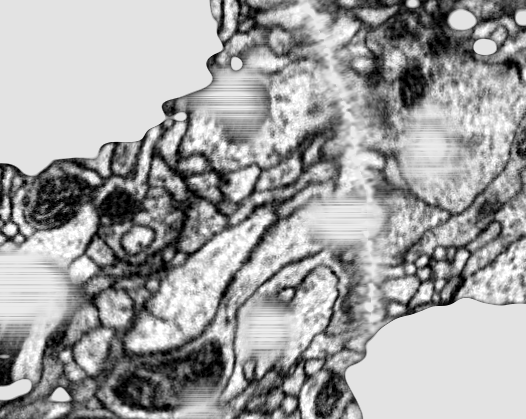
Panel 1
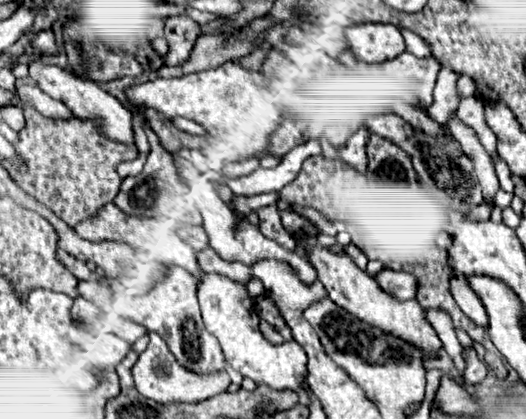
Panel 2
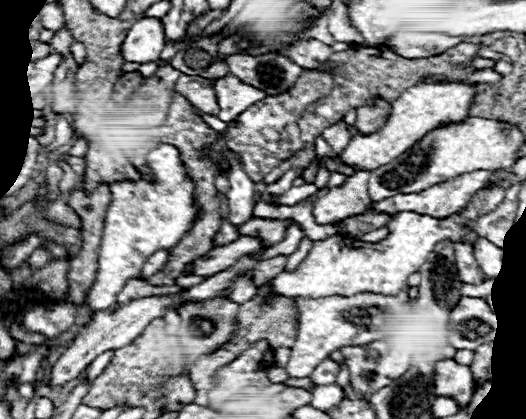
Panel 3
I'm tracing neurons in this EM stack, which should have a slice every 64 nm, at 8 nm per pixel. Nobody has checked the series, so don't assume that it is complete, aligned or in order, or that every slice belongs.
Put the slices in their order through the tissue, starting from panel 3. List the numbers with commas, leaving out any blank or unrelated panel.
3, 2, 1

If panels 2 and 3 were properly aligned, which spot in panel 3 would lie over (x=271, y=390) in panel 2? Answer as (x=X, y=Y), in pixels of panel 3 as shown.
(x=429, y=258)

